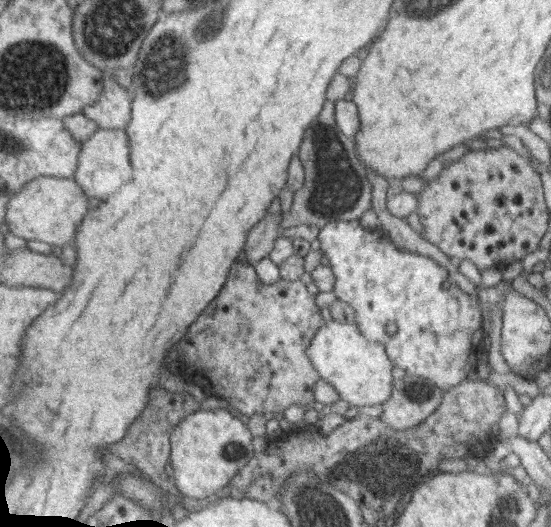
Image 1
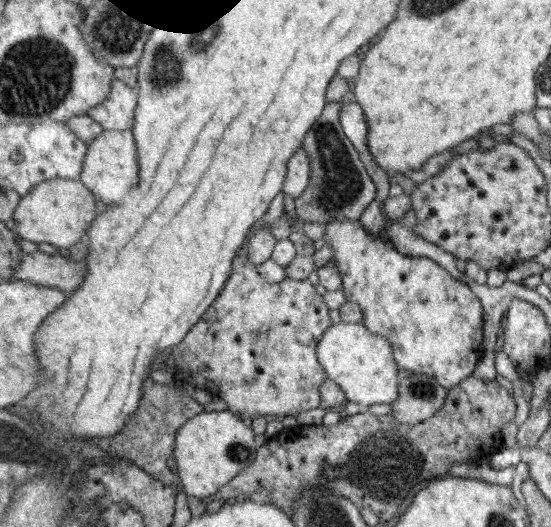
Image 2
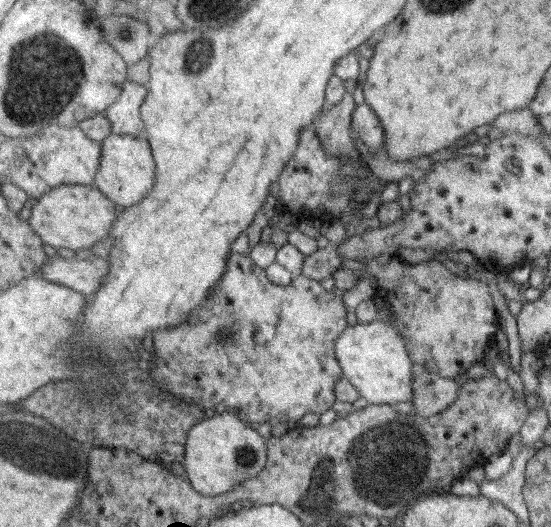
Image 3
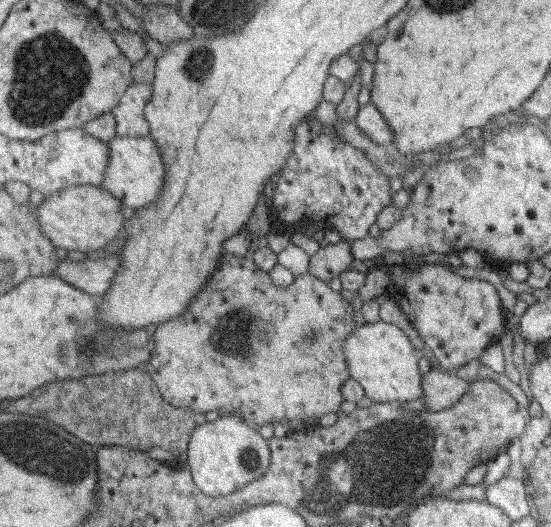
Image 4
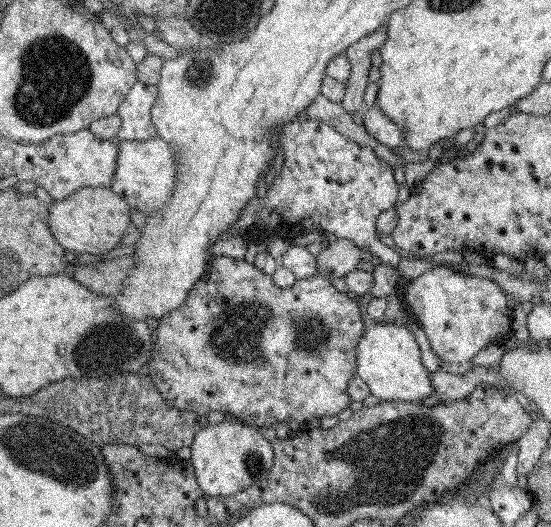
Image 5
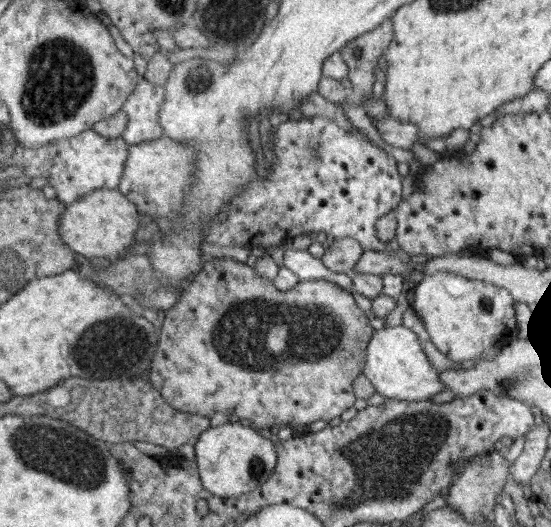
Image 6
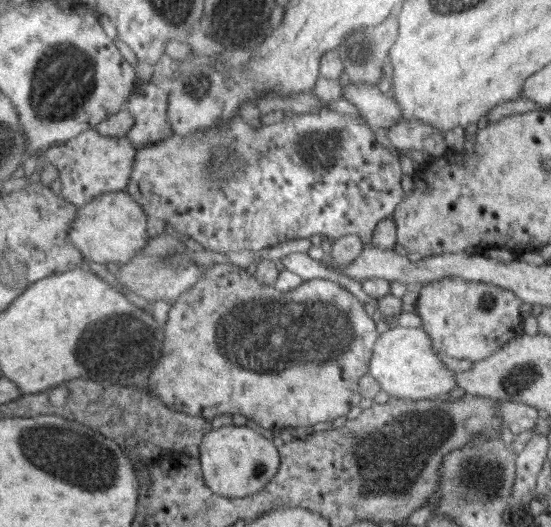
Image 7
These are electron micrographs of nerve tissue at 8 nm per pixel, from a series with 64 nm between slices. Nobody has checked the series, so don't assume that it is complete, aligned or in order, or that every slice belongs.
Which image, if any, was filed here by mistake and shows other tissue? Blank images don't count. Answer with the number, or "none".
none

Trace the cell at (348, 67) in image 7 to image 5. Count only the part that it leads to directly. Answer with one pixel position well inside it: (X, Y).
(360, 55)

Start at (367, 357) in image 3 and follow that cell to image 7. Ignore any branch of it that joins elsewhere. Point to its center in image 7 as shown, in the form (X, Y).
(404, 362)

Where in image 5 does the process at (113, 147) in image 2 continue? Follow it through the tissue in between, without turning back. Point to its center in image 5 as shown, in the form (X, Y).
(147, 177)

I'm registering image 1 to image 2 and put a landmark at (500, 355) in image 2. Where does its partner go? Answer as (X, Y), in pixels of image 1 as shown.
(500, 355)

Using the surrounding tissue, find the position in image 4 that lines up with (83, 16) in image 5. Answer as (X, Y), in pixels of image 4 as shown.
(83, 16)

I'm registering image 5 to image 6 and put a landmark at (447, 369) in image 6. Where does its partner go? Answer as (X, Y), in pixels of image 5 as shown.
(447, 369)

